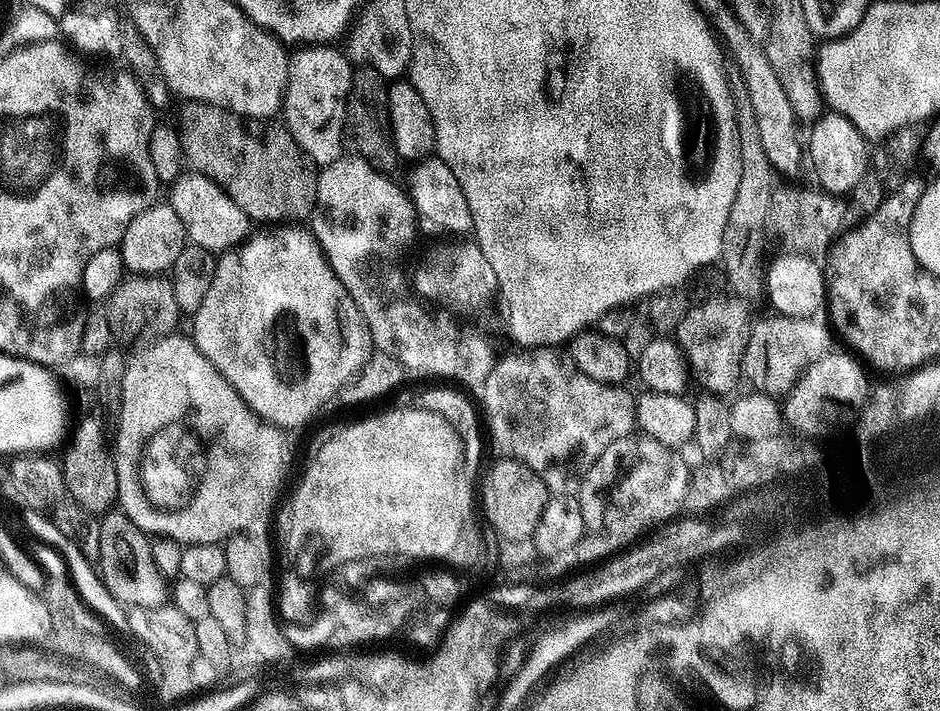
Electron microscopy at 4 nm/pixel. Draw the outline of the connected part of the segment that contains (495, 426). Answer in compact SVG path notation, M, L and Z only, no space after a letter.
M559 347L551 348L530 348L527 350L515 350L509 356L504 356L493 363L492 369L488 377L484 379L482 391L484 391L484 408L482 404L482 416L486 421L486 432L496 443L496 448L500 451L499 455L504 458L516 460L519 464L526 465L530 470L534 470L538 474L538 478L542 478L542 482L548 487L549 493L554 496L576 496L580 490L580 483L584 480L584 475L590 470L590 466L594 466L594 462L602 454L602 450L606 450L606 446L610 446L610 442L618 442L618 438L633 435L636 423L636 400L627 392L624 386L609 386L599 384L590 378L586 378L586 374L582 374L576 369L576 363L571 358L566 358Z

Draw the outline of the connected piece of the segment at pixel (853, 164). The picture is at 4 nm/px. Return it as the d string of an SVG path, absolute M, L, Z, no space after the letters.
M831 110L825 111L820 119L811 125L812 133L806 136L806 160L812 164L812 172L816 175L815 182L823 191L832 193L835 197L843 197L844 192L852 192L864 180L864 175L868 172L868 160L870 164L870 152L868 156L869 141L845 116L839 116Z

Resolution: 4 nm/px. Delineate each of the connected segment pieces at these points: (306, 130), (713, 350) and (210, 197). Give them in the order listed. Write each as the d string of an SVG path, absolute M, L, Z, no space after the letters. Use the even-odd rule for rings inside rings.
M306 46L291 53L282 120L300 149L317 166L334 162L346 148L348 95L354 64L336 46Z
M712 296L709 300L704 300L701 304L693 303L688 309L686 318L678 322L674 333L676 345L680 348L681 355L687 364L691 379L701 384L703 391L708 394L724 394L728 392L736 383L741 383L742 373L740 366L748 335L752 329L753 321L748 320L748 308L736 296Z
M185 171L170 186L170 192L172 209L174 214L178 214L178 218L182 218L185 237L199 248L213 254L223 254L239 249L249 239L248 231L254 228L254 222L242 210L242 206L238 206L238 202L230 198L230 194L222 191L201 172Z

